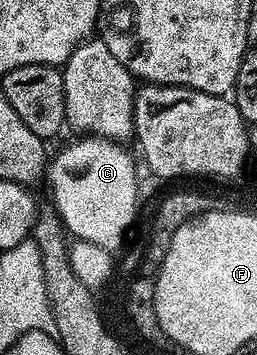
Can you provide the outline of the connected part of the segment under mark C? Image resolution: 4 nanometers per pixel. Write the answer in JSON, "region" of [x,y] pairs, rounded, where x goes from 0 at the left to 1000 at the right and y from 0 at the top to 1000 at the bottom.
{"region":[[[366,380],[292,394],[307,397],[253,411],[218,442],[210,434],[175,479],[179,518],[198,518],[210,597],[280,670],[459,707],[525,623],[525,586],[541,577],[525,454],[459,397]]]}

